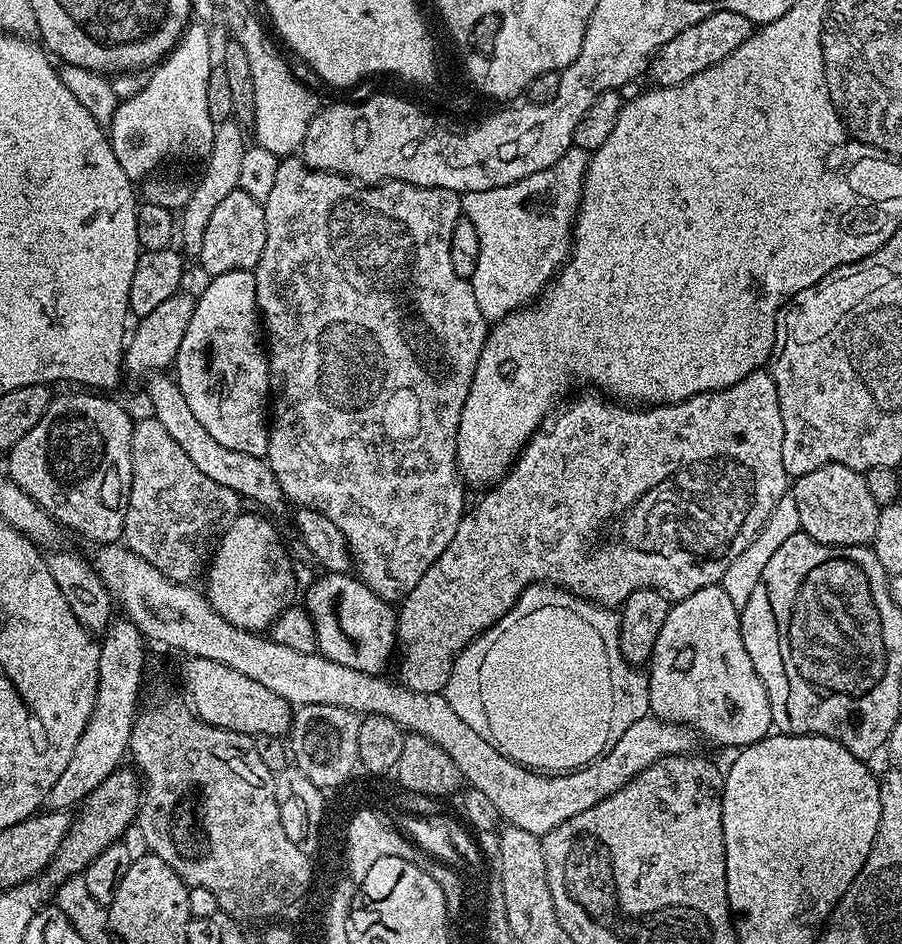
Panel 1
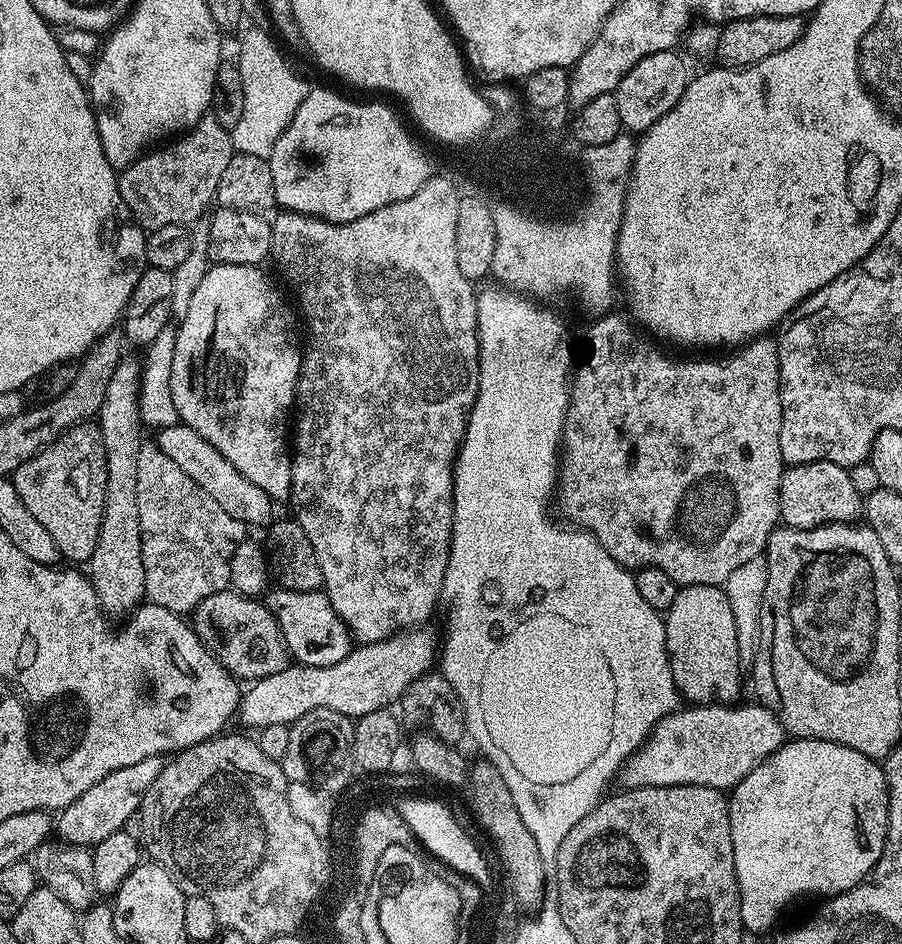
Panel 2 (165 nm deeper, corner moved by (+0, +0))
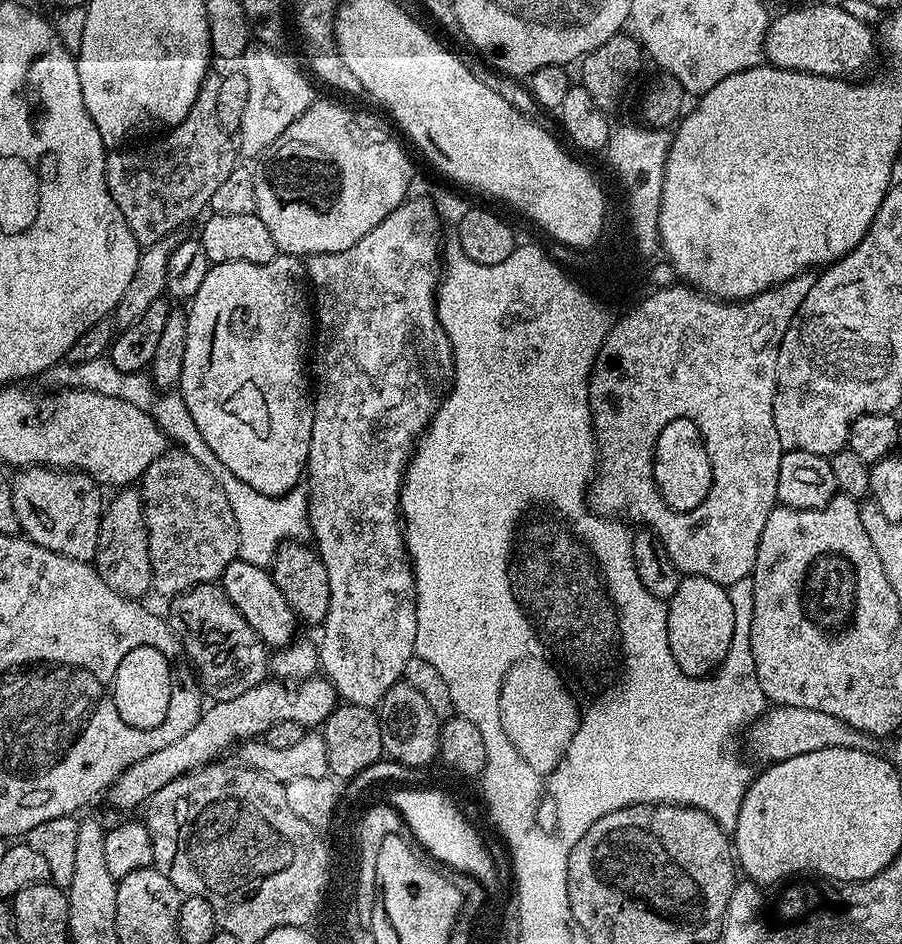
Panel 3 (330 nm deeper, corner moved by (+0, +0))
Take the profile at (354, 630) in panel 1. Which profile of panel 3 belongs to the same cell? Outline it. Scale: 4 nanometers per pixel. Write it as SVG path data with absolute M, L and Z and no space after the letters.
M236 559L226 566L222 577L222 587L224 592L234 602L234 606L250 622L250 626L258 634L258 638L264 641L265 645L272 650L283 650L297 639L296 627L298 621L290 602L278 590L278 586L272 581L272 574L268 568L259 568L250 562Z

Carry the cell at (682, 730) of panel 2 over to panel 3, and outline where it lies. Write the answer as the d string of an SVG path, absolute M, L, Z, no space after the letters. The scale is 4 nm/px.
M802 706L769 707L757 720L752 721L747 736L753 754L763 762L798 758L798 754L811 754L814 750L831 748L853 748L874 753L881 751L881 741L877 737L856 730L854 726L842 722L842 718L834 718L834 714L825 714L822 710L806 710Z

